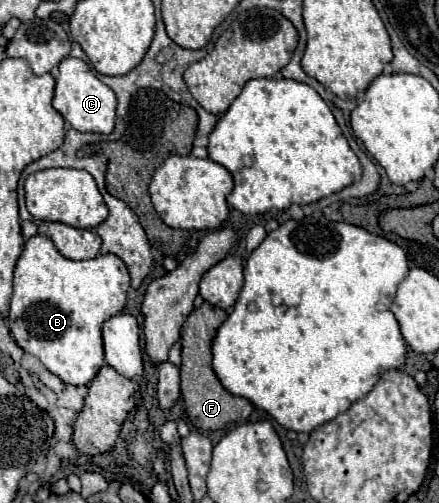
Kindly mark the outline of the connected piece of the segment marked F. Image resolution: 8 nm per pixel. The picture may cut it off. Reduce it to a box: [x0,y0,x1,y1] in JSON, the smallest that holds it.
[181,303,253,431]

